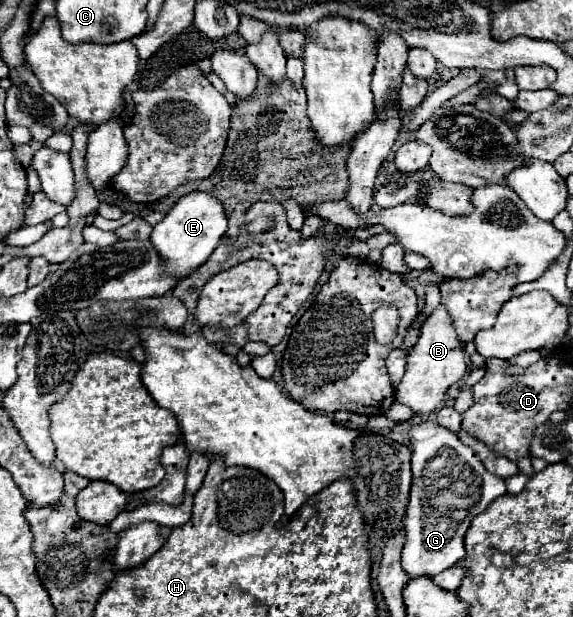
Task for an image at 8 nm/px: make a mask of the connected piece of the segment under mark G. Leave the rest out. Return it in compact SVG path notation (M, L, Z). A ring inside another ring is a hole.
M421 422L411 428L409 432L411 446L413 446L413 482L409 504L405 512L405 532L407 544L403 548L401 566L403 570L417 578L417 576L435 576L445 568L455 566L465 556L463 536L471 524L471 520L481 514L495 498L507 494L505 480L489 474L485 466L481 466L481 458L477 458L475 450L465 446L457 434L449 432L447 428L435 422ZM435 480L433 486L423 486L425 482ZM453 492L453 494L449 494ZM435 496L443 496L447 500L447 508L437 514L431 506Z

